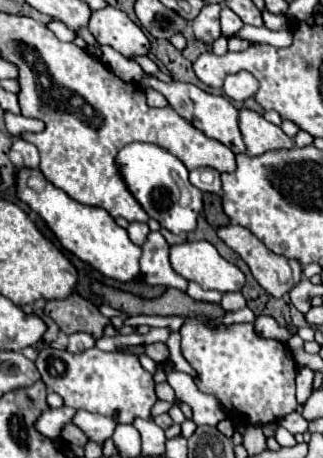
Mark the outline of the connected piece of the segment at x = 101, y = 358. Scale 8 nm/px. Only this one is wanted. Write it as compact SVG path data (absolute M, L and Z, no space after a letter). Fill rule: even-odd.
M44 346L38 352L36 368L46 388L60 394L64 398L64 404L76 410L88 410L98 414L118 412L120 422L132 422L136 416L150 418L150 408L156 402L152 374L146 372L140 366L138 358L134 358L132 354L102 352L96 346L80 354L72 354L68 350Z

